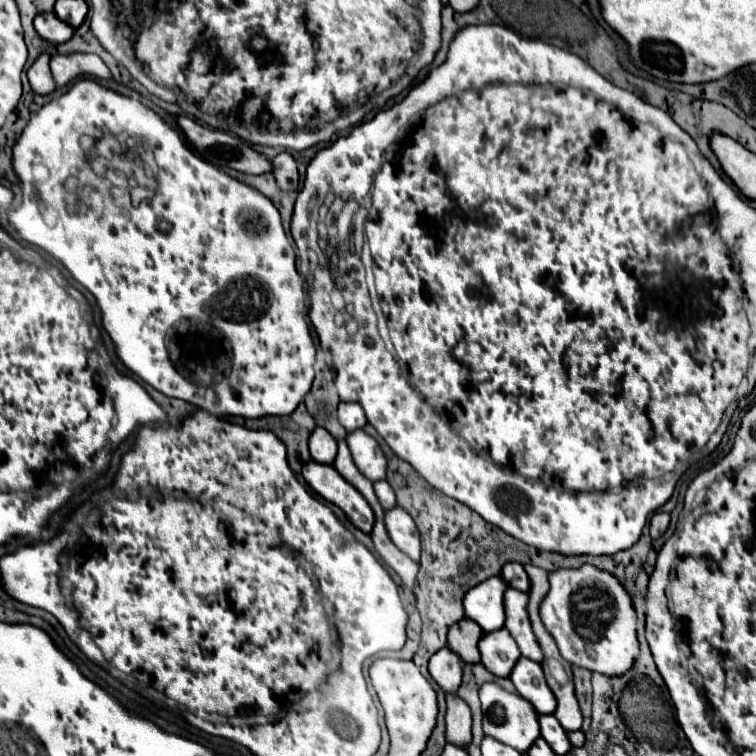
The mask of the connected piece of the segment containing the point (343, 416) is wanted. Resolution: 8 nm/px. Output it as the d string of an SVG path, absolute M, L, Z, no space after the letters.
M347 401L339 403L339 421L349 433L365 427L365 423L367 423L363 407L359 403L353 403L353 401L351 403L347 403Z

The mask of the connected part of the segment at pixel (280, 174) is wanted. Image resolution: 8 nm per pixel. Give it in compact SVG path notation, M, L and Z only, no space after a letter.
M279 153L275 159L275 179L277 179L277 185L283 189L283 191L297 191L299 187L299 171L297 171L297 163L295 159L289 155L289 153Z

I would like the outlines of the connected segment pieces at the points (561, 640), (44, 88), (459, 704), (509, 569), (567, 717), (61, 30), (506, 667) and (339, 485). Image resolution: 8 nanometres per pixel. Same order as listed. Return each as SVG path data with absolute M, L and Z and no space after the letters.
M591 565L581 569L559 569L549 575L549 595L541 603L541 619L555 637L561 655L571 663L607 677L621 675L631 669L639 655L637 615L629 593L613 579Z
M41 53L33 65L29 67L27 71L27 77L29 77L29 83L31 83L31 89L39 95L47 95L55 89L55 83L53 83L53 77L51 77L51 71L49 71L49 55L47 53Z
M447 693L445 721L449 743L471 743L471 709L457 693Z
M507 563L507 565L503 567L501 577L503 577L511 587L515 587L515 589L519 589L519 591L529 591L529 587L531 587L529 575L525 573L525 569L523 569L521 563Z
M547 665L543 669L545 669L547 683L549 683L553 695L557 697L557 709L555 709L553 715L559 719L559 723L561 723L561 727L565 731L577 731L577 729L581 729L583 717L581 717L581 709L579 709L579 703L577 703L577 697L575 697L575 685L573 685L573 681L569 681L565 685L559 685L551 677Z
M39 13L35 17L35 29L49 43L65 43L73 37L73 31L75 31L65 21L57 19L55 13Z
M505 627L493 633L485 633L479 643L479 651L481 663L485 663L485 667L489 667L489 671L493 671L493 675L497 677L509 677L511 669L521 657L515 639Z
M309 461L303 467L303 477L311 485L311 489L317 491L323 499L341 507L347 513L347 517L353 521L355 527L359 527L363 533L371 533L373 523L375 523L371 505L351 483L347 483L337 473L333 465Z

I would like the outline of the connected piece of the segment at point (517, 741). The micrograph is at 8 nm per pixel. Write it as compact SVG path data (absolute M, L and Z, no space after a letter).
M483 683L479 689L479 697L483 703L483 731L489 737L495 737L501 743L515 747L519 753L525 753L535 739L539 737L539 721L533 705L517 693L509 693L497 683Z

